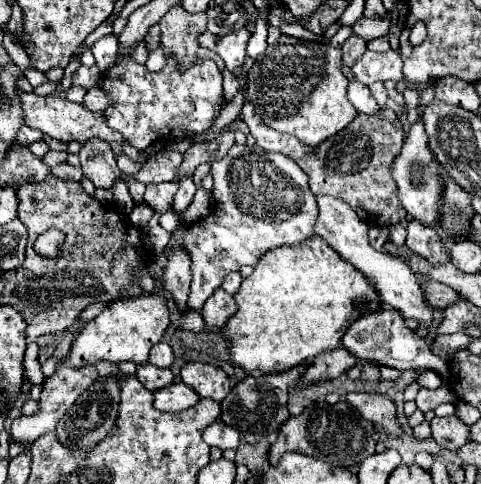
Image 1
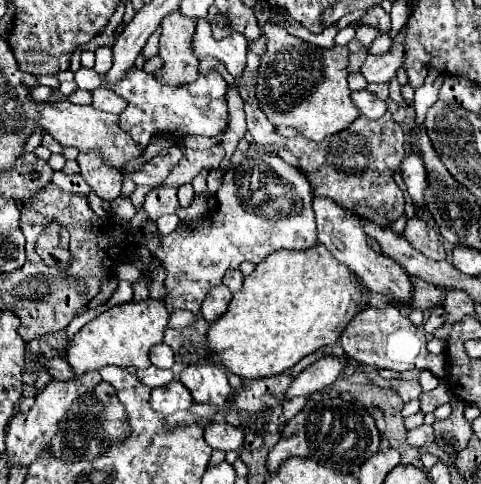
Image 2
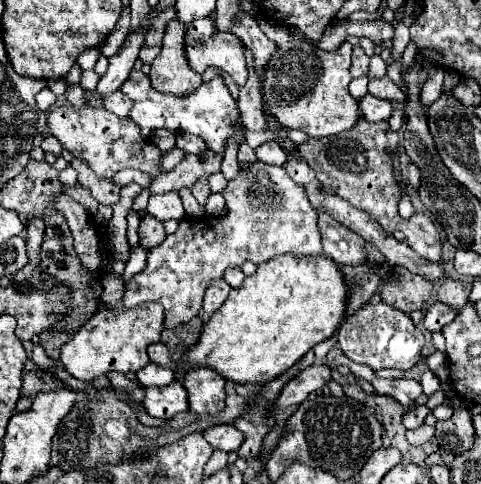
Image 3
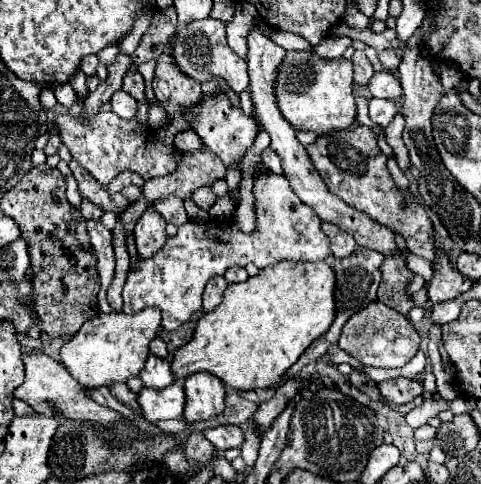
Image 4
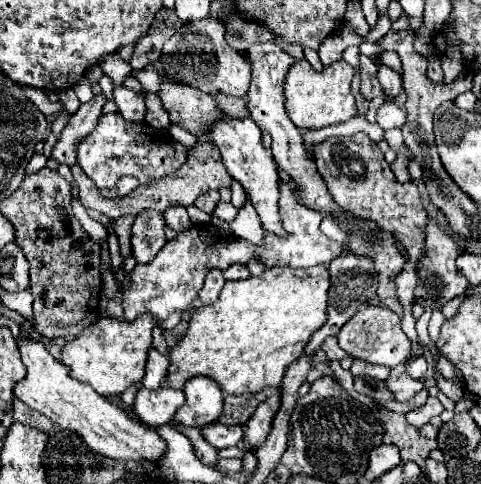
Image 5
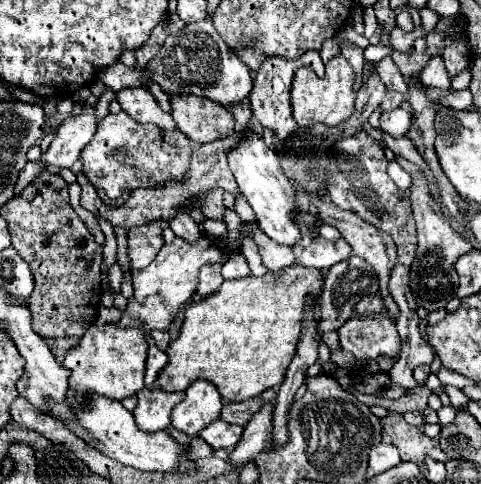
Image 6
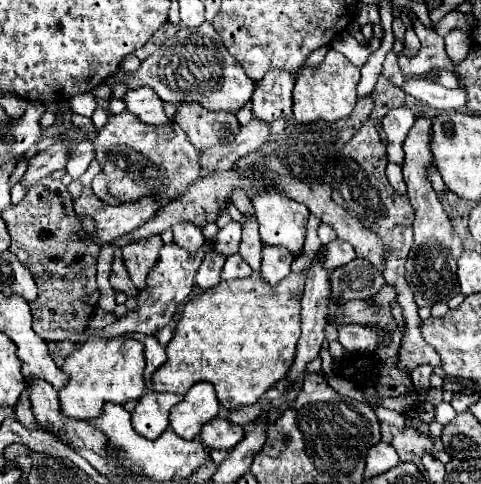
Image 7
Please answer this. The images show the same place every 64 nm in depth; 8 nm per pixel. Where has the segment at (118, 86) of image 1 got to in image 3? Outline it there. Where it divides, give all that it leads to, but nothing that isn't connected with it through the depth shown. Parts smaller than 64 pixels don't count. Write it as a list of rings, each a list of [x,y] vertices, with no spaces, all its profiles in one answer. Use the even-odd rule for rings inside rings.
[[[132,70],[120,90],[124,90],[126,96],[130,96],[134,100],[130,120],[134,120],[142,128],[144,138],[148,138],[158,128],[168,128],[174,132],[190,132],[190,134],[200,136],[212,152],[224,156],[228,140],[234,136],[238,120],[240,120],[238,106],[220,76],[214,78],[210,84],[202,84],[196,92],[176,98],[176,96],[156,92],[144,72]]]

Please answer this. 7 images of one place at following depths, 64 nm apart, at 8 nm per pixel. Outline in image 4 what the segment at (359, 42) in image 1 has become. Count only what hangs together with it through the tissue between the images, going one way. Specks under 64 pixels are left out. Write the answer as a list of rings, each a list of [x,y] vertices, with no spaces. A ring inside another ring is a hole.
[[[354,52],[354,82],[360,86],[360,80],[364,80],[364,88],[368,88],[370,78],[374,76],[374,68],[364,52]]]

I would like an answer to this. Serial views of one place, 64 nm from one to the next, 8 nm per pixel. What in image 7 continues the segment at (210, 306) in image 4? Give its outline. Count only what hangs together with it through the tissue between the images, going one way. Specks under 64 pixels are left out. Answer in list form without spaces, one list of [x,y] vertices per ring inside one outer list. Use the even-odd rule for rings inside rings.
[[[212,250],[204,256],[204,260],[198,268],[198,274],[196,274],[196,284],[202,290],[208,290],[220,282],[220,270],[224,266],[224,260],[226,260],[226,256],[216,250]]]

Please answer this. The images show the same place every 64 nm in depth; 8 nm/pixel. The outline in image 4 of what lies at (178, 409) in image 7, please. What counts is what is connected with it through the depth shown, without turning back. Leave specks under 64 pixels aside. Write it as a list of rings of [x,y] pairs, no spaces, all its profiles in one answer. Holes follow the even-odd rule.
[[[198,372],[184,380],[184,392],[186,392],[186,406],[182,412],[182,418],[186,422],[198,422],[198,420],[210,420],[224,410],[224,386],[216,376]]]

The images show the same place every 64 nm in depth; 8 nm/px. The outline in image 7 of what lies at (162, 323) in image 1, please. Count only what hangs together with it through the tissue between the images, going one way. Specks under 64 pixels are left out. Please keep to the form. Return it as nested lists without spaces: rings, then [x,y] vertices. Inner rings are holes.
[[[90,336],[82,348],[78,348],[66,358],[62,372],[68,374],[68,384],[58,392],[60,410],[64,416],[82,422],[102,416],[102,406],[106,402],[124,406],[130,400],[140,400],[146,392],[142,376],[144,350],[140,348],[138,340],[126,336],[116,336],[110,340]]]

